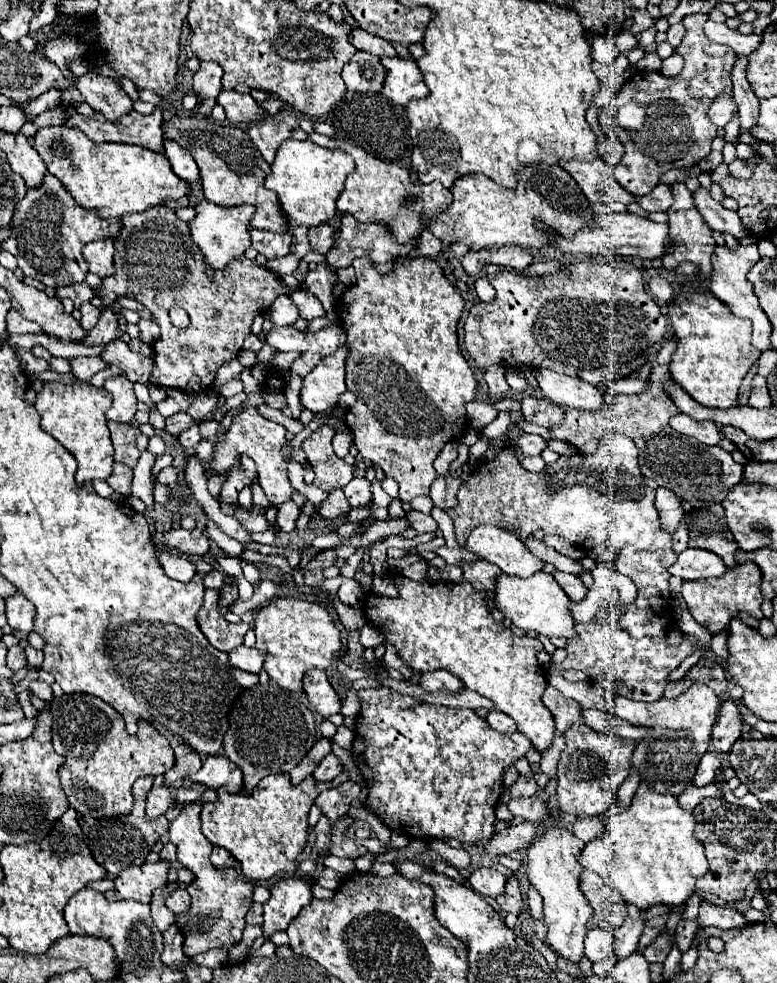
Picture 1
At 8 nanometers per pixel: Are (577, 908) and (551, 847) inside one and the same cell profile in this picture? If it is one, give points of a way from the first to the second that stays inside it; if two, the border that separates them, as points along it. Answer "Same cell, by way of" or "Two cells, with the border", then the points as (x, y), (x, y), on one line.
Same cell, by way of (562, 877)

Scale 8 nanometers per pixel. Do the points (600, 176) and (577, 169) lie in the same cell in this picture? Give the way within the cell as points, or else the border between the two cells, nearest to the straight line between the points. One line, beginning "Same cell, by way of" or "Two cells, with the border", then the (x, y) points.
Same cell, by way of (589, 171)

